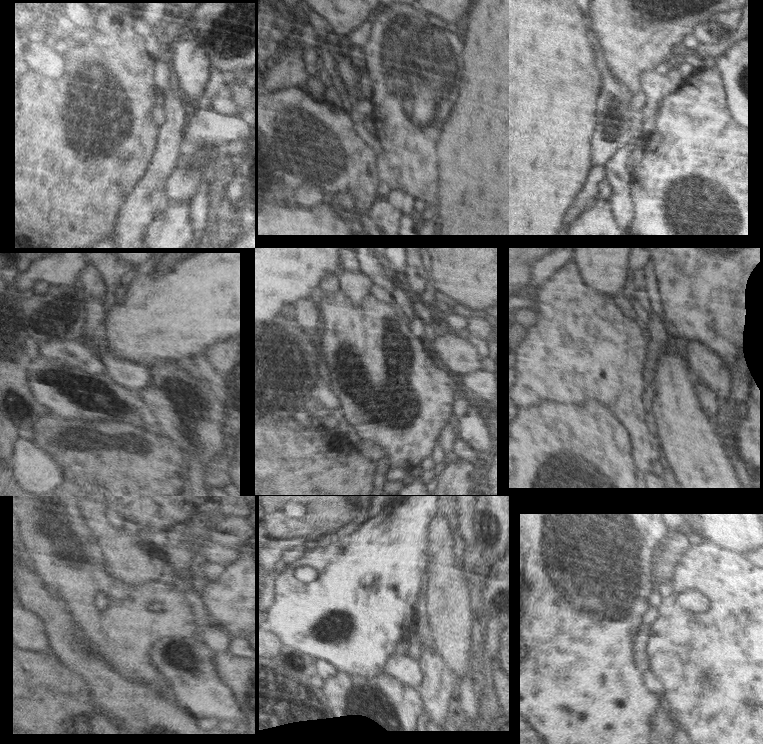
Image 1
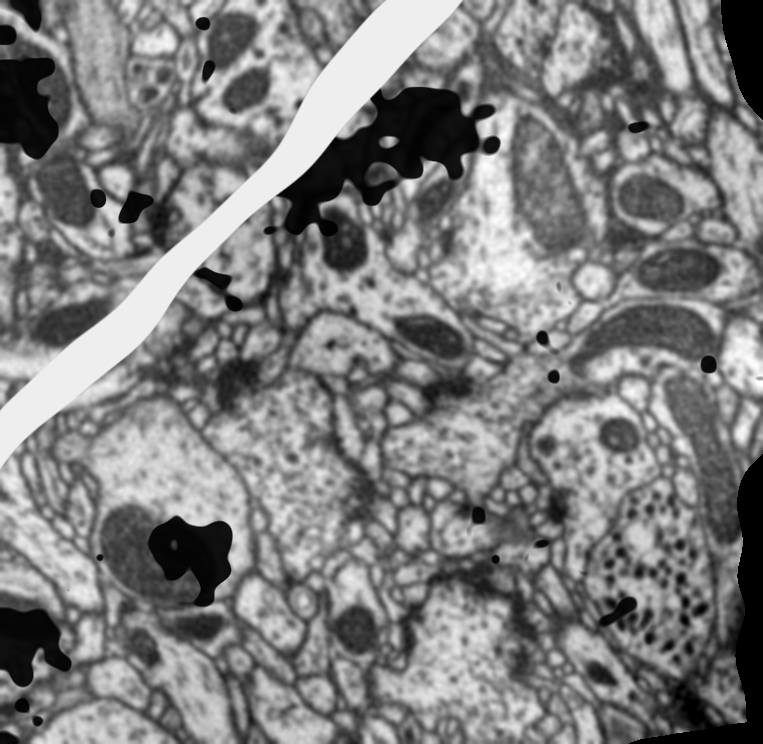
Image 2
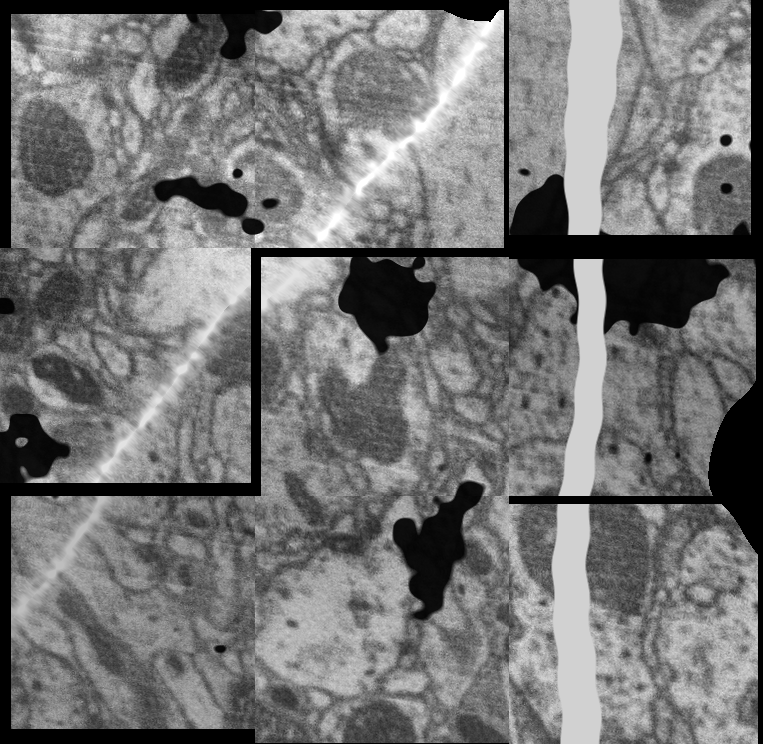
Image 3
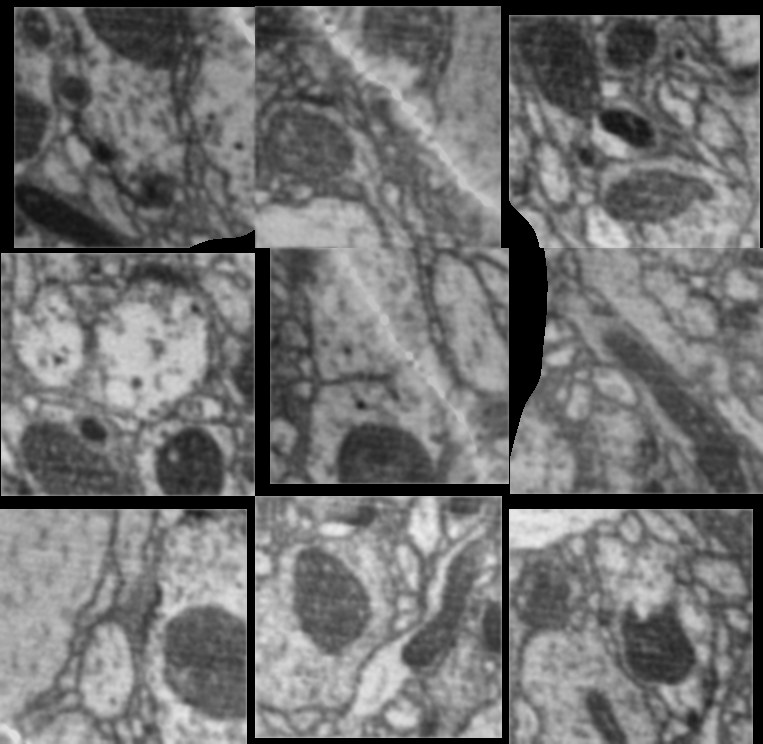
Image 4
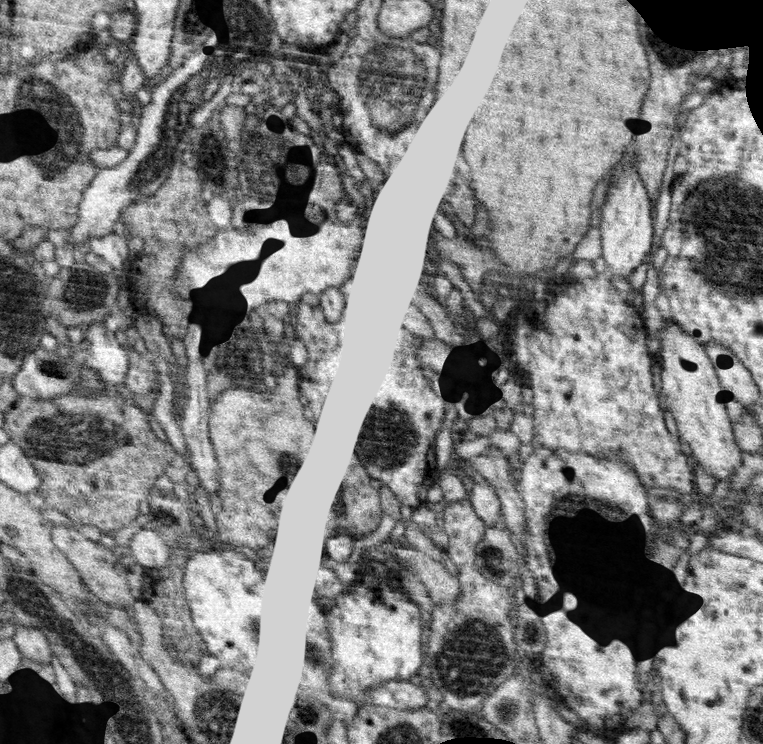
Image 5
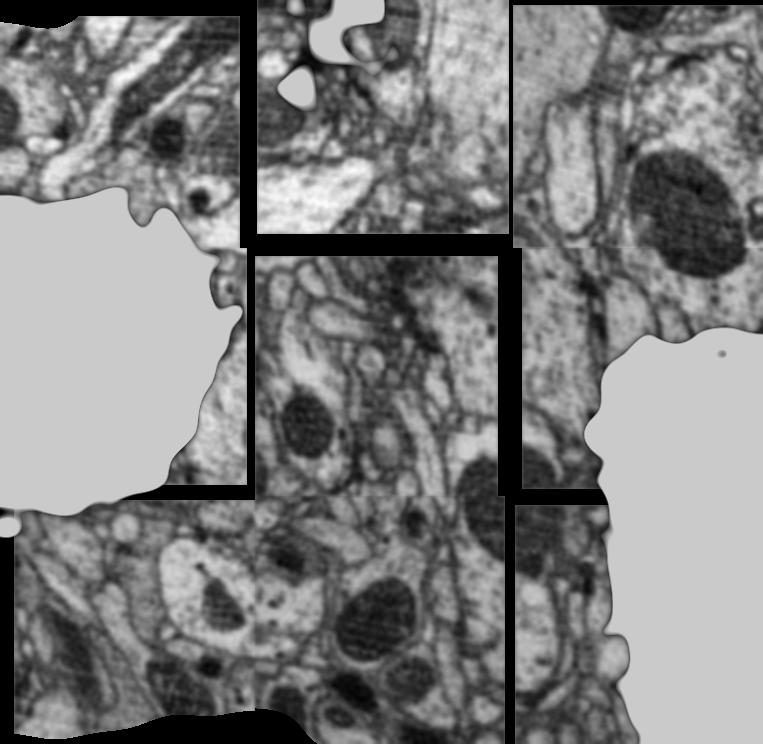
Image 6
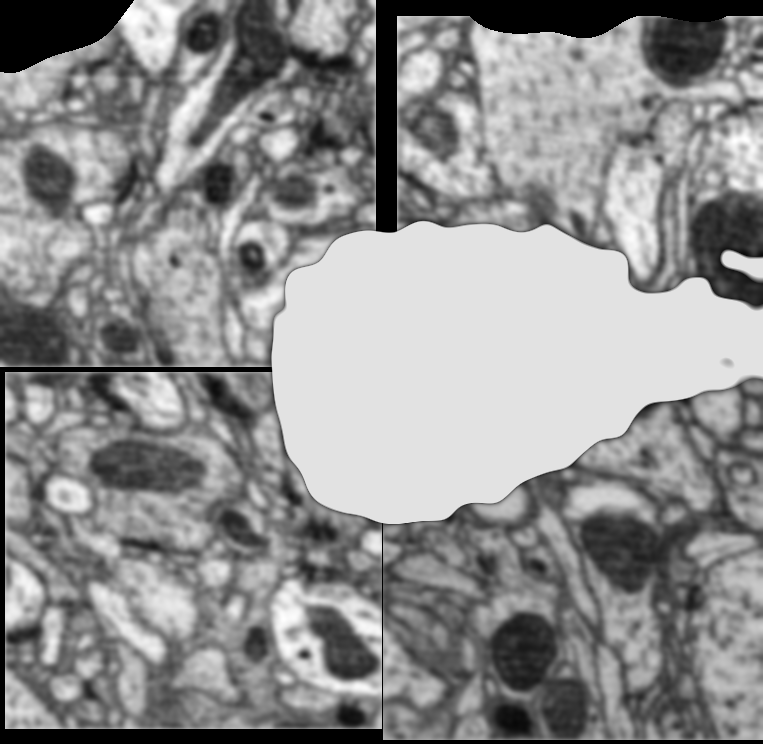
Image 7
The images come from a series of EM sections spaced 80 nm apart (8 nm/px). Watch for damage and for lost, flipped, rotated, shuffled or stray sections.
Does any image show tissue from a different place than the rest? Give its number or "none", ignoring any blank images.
2

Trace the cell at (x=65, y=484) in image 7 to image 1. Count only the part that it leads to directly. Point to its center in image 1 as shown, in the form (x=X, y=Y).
(x=37, y=472)

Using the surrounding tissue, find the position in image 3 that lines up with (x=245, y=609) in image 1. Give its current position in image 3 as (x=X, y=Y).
(x=232, y=620)

